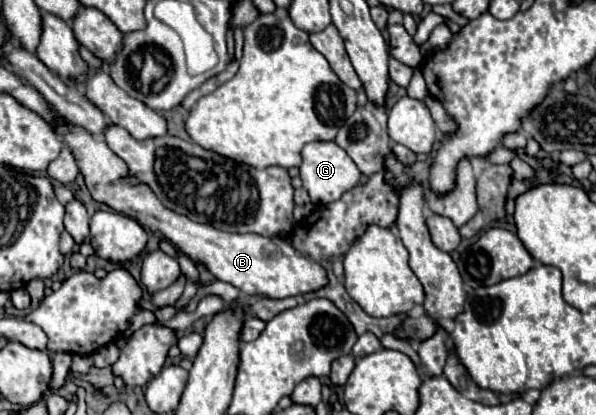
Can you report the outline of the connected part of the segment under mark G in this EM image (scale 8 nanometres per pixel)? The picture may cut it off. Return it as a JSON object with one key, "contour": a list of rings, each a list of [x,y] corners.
{"contour":[[[314,141],[314,143],[304,145],[304,149],[302,149],[300,177],[304,181],[304,189],[308,191],[314,205],[328,205],[336,199],[340,199],[342,193],[346,193],[348,189],[358,185],[360,175],[362,173],[356,167],[356,163],[334,141]]]}

